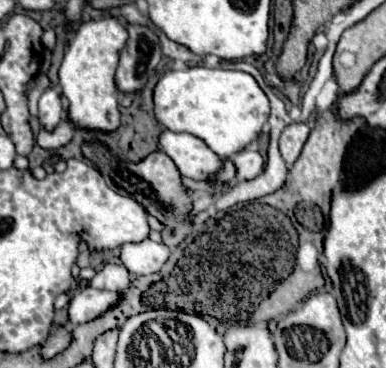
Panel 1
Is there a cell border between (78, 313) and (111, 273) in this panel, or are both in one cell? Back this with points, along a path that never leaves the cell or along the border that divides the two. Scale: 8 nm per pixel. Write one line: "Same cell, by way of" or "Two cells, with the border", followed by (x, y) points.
Two cells, with the border (86, 283), (88, 283), (91, 287), (94, 287), (95, 289), (100, 289), (103, 291), (120, 292)

